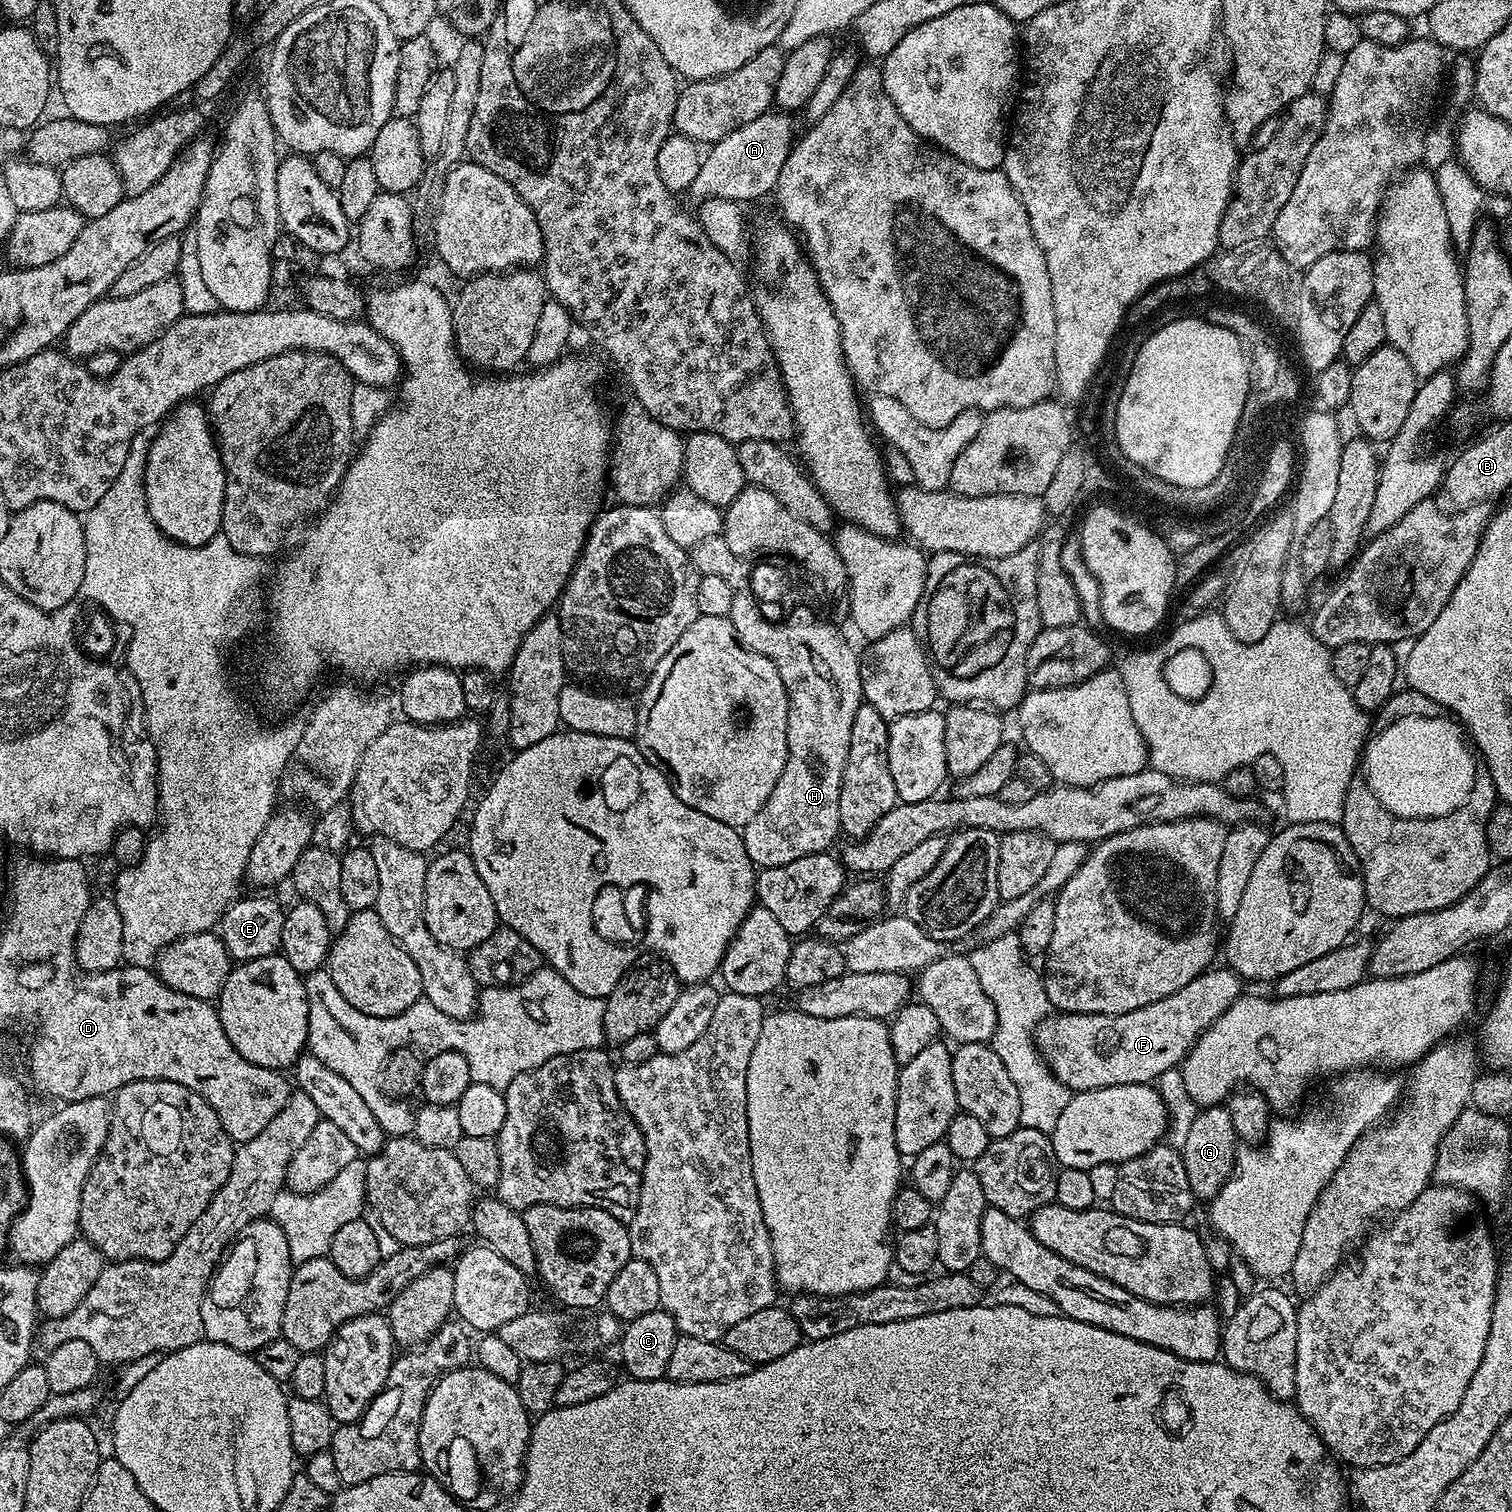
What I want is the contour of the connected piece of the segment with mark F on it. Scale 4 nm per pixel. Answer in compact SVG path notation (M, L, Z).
M1213 966L1182 990L1130 1014L1049 1014L1036 1026L1034 1043L1056 1080L1075 1094L1123 1084L1152 1084L1163 1072L1183 1065L1196 1039L1242 995L1241 977L1227 966Z

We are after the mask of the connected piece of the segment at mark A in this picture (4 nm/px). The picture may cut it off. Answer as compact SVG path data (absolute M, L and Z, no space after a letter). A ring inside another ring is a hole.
M770 110L754 118L754 122L746 122L746 126L738 126L738 130L726 134L726 138L711 145L703 153L698 178L694 178L690 189L693 201L726 198L745 202L775 191L778 176L794 143L792 119L791 115L783 111Z

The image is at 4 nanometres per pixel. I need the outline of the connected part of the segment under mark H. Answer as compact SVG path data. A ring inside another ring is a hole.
M856 698L842 700L842 708L834 704L835 711L827 714L803 716L794 714L788 725L788 761L782 770L782 778L778 778L778 786L766 798L762 810L750 818L748 825L742 830L746 854L750 854L752 863L757 869L786 866L786 862L794 862L798 858L806 858L810 854L827 852L833 846L840 830L840 787L844 777L846 758L850 754L850 733L854 726L854 717L858 712Z

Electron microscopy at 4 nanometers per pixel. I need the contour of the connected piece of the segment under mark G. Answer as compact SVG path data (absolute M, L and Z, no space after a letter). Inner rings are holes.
M1207 1105L1197 1111L1186 1143L1180 1149L1186 1176L1195 1199L1208 1202L1216 1196L1218 1190L1235 1172L1239 1149L1237 1132L1234 1130L1233 1118L1230 1117L1227 1105Z

